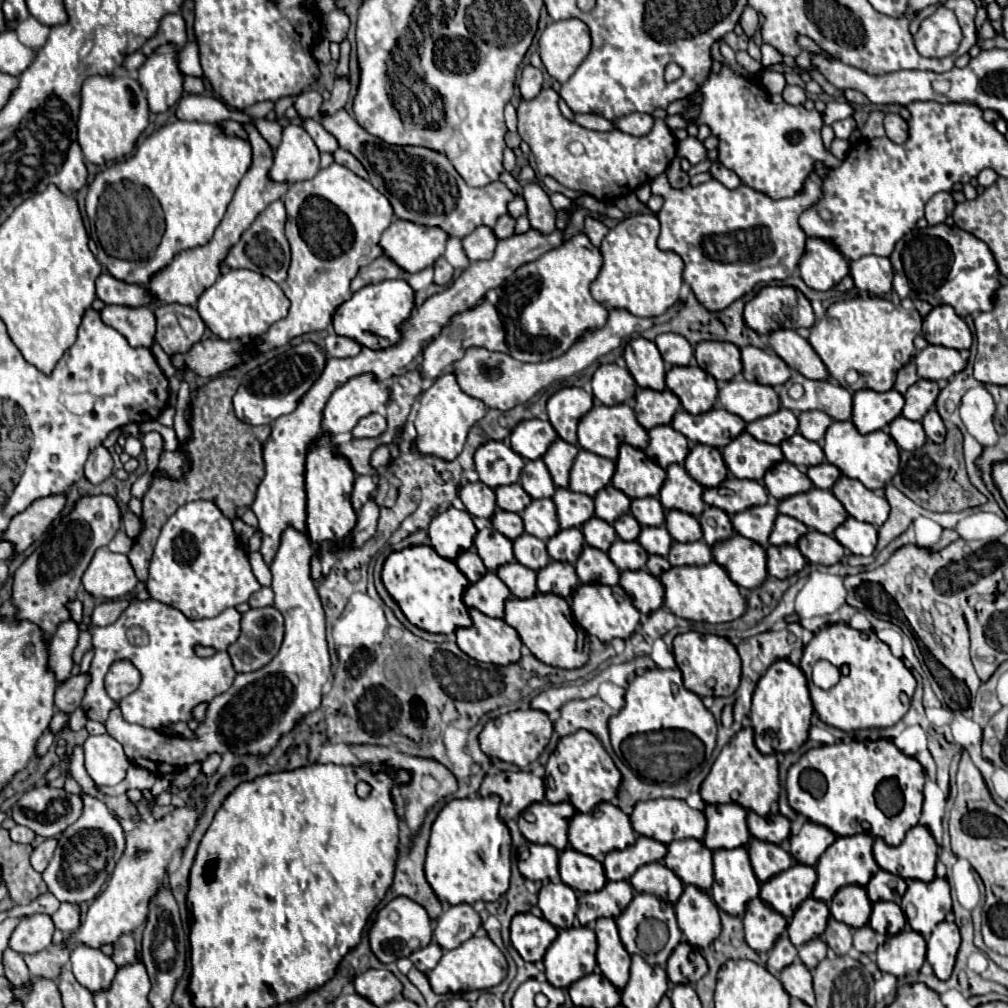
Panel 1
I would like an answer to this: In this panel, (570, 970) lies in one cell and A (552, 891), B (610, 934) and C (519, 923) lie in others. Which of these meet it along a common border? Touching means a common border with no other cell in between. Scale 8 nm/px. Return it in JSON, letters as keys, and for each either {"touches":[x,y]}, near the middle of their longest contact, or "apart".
{"A":{"touches":[566,928]},"B":{"touches":[596,948]},"C":{"touches":[549,946]}}

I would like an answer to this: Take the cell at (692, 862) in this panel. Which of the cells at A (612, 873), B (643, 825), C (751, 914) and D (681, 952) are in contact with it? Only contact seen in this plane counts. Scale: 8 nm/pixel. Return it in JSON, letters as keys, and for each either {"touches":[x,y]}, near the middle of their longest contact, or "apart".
{"A":{"touches":[665,854]},"B":{"touches":[683,840]},"C":"apart","D":"apart"}

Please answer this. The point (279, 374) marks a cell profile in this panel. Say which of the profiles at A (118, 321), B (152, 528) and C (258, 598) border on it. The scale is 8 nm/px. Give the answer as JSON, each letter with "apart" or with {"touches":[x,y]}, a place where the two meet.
{"A":"apart","B":{"touches":[236,415]},"C":"apart"}

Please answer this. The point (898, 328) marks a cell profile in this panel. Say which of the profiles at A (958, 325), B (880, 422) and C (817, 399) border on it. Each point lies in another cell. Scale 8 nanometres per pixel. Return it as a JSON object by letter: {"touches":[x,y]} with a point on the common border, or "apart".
{"A":{"touches":[922,325]},"B":{"touches":[873,390]},"C":{"touches":[841,384]}}

